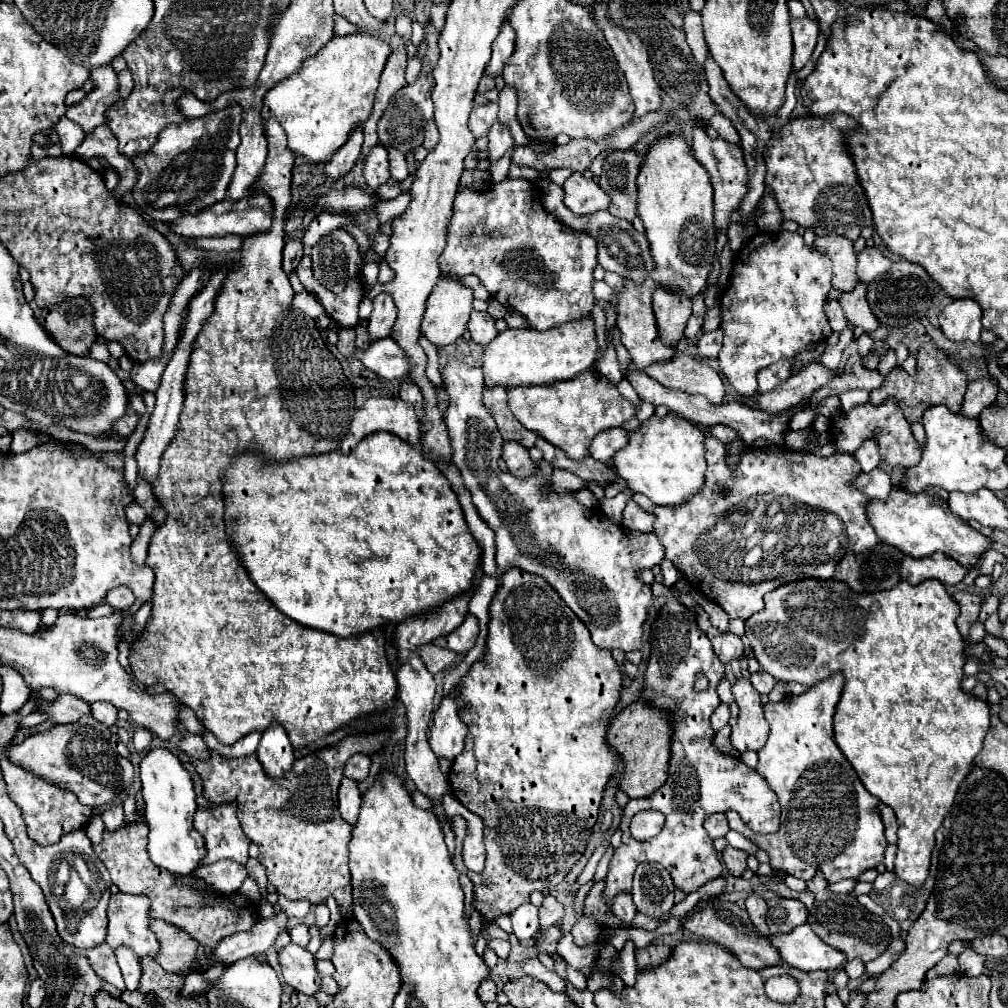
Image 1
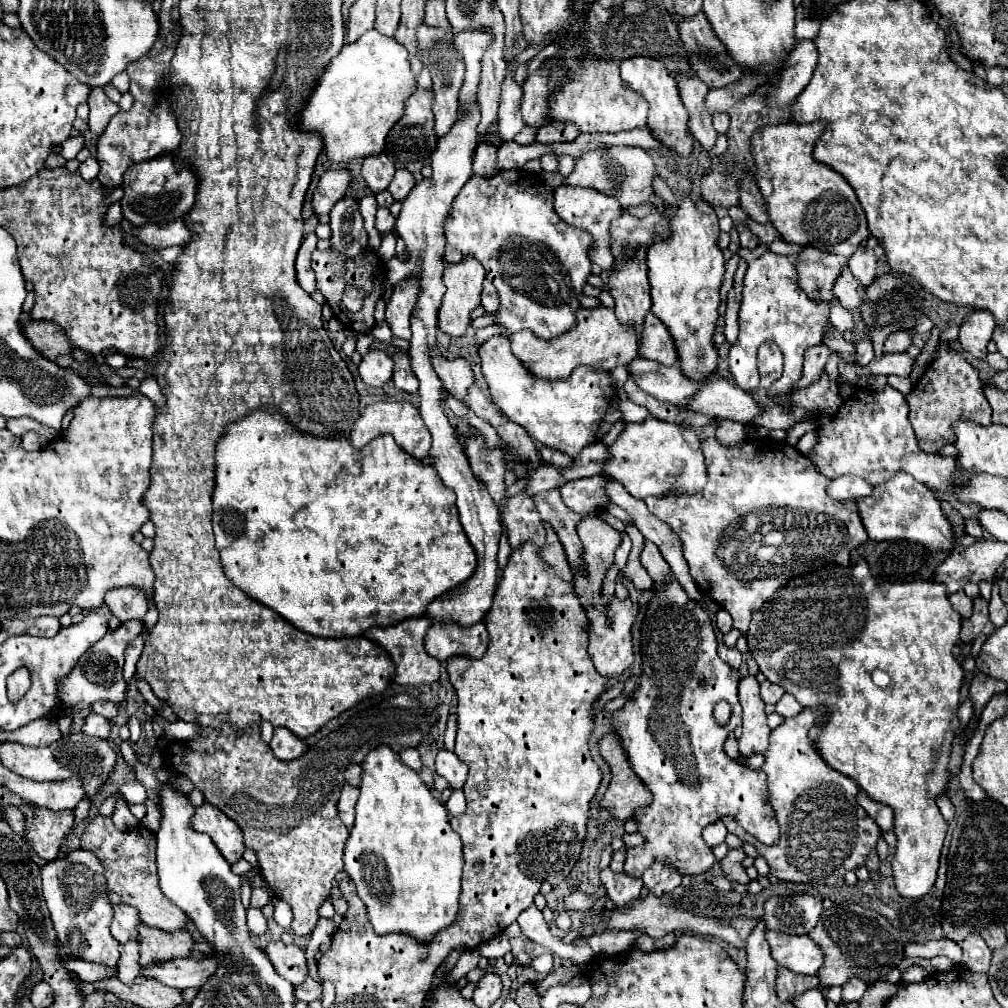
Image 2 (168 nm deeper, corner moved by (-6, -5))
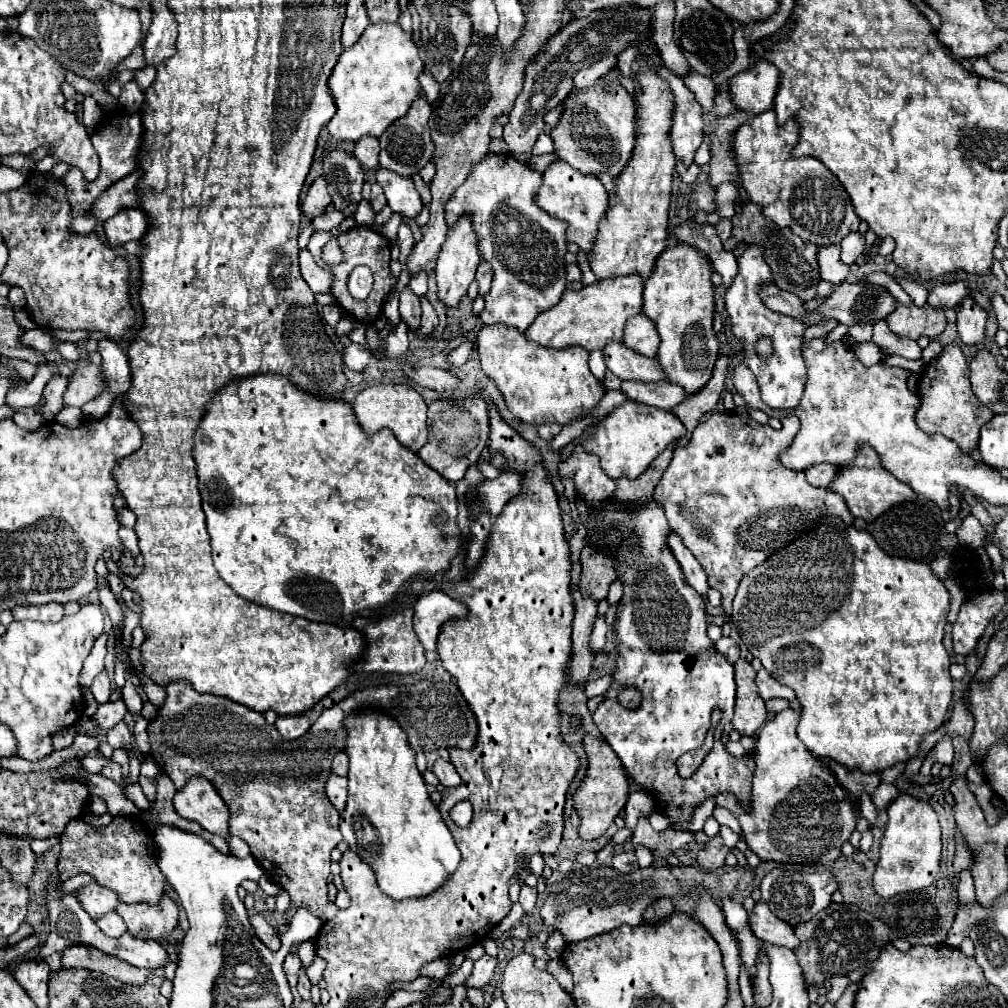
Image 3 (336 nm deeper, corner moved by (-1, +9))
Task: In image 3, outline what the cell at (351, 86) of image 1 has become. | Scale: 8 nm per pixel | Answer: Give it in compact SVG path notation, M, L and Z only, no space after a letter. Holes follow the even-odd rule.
M398 23L368 25L356 45L342 51L328 77L330 95L336 103L336 115L330 119L330 135L352 143L364 135L380 137L392 121L406 115L410 103L418 97L418 75L422 71L424 65L416 45Z

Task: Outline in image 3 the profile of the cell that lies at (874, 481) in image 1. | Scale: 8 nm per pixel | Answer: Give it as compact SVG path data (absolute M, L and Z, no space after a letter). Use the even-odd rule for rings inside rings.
M820 463L820 465L812 465L810 469L806 469L806 479L814 487L830 487L838 473L840 473L840 467L830 465L830 463Z

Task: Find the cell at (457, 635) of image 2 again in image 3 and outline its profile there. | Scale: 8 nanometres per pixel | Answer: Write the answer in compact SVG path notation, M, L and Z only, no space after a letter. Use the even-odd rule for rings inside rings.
M430 591L418 597L414 605L414 631L426 651L436 651L436 639L446 621L466 619L468 607L446 595L444 591Z

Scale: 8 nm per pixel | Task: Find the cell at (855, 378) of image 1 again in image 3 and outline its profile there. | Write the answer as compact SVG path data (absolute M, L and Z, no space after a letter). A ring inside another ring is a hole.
M852 325L848 333L850 333L850 337L852 337L854 341L858 341L858 343L870 341L870 339L872 339L872 325Z

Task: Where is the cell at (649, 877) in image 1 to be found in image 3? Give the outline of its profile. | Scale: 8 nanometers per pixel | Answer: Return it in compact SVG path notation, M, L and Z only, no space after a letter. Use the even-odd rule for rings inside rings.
M646 817L638 821L638 827L632 835L634 847L646 847L652 853L654 857L652 867L670 867L668 857L674 855L680 847L684 847L690 841L696 841L694 831L678 831L678 829L654 831Z

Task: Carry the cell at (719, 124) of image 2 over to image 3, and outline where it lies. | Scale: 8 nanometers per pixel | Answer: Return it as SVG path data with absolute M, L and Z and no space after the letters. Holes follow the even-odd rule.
M694 73L694 77L686 77L684 83L690 91L694 91L696 101L702 105L702 111L710 113L714 109L714 97L718 95L716 83L710 77L702 77L698 73Z

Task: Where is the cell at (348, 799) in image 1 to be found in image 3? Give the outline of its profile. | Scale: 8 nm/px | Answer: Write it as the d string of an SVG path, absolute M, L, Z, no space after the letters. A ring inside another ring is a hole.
M332 775L326 783L326 795L338 811L344 811L346 797L348 797L348 779L340 775Z

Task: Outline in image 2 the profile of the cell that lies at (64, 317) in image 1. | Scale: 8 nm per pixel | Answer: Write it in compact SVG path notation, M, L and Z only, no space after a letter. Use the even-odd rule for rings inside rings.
M29 321L23 325L23 333L27 335L29 343L45 357L51 359L59 367L69 367L73 363L71 345L67 335L61 331L59 325L51 321Z

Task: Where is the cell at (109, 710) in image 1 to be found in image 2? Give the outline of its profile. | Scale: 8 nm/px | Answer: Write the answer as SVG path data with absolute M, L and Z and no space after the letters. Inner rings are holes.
M95 703L95 707L91 707L91 709L93 709L93 713L107 717L109 721L113 721L117 715L117 707L113 703Z

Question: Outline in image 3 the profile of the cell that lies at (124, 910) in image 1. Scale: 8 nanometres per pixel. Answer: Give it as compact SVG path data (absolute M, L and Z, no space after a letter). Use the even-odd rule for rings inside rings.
M92 883L92 885L82 887L78 891L78 897L80 897L82 907L86 909L86 913L90 913L90 917L94 917L94 919L100 919L106 913L114 911L116 905L120 903L118 895L112 889L102 887L98 883Z

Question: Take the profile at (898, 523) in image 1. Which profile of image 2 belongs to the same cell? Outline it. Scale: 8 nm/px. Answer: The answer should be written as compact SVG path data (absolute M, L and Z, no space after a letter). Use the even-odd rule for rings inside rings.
M895 473L893 479L875 487L875 495L869 495L867 499L855 499L855 503L859 507L859 517L865 525L865 531L873 541L911 539L929 547L931 551L949 551L955 547L951 525L943 515L935 493L907 473Z

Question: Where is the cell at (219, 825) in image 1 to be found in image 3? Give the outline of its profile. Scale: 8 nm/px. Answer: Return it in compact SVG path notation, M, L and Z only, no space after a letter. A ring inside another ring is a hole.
M192 777L184 789L174 795L174 809L180 817L196 821L208 833L220 835L222 839L230 837L228 831L228 809L214 785L204 777Z

